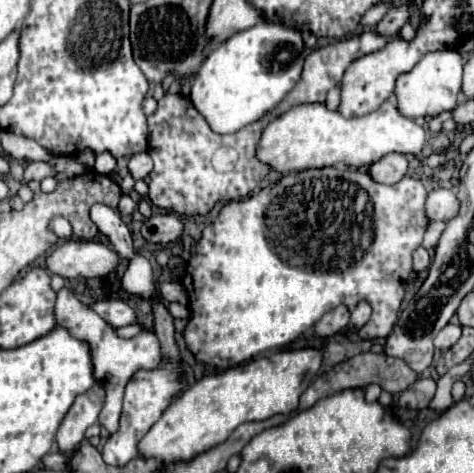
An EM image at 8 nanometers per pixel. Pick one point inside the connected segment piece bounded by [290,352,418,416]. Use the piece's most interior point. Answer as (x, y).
(365, 369)

